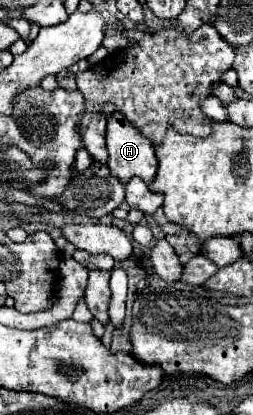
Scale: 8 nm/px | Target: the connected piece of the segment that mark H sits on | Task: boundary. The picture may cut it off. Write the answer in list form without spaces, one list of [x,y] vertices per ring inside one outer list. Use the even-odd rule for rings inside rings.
[[[115,111],[107,119],[107,167],[121,181],[137,175],[147,179],[157,171],[157,159],[151,141],[125,119],[121,111]]]

